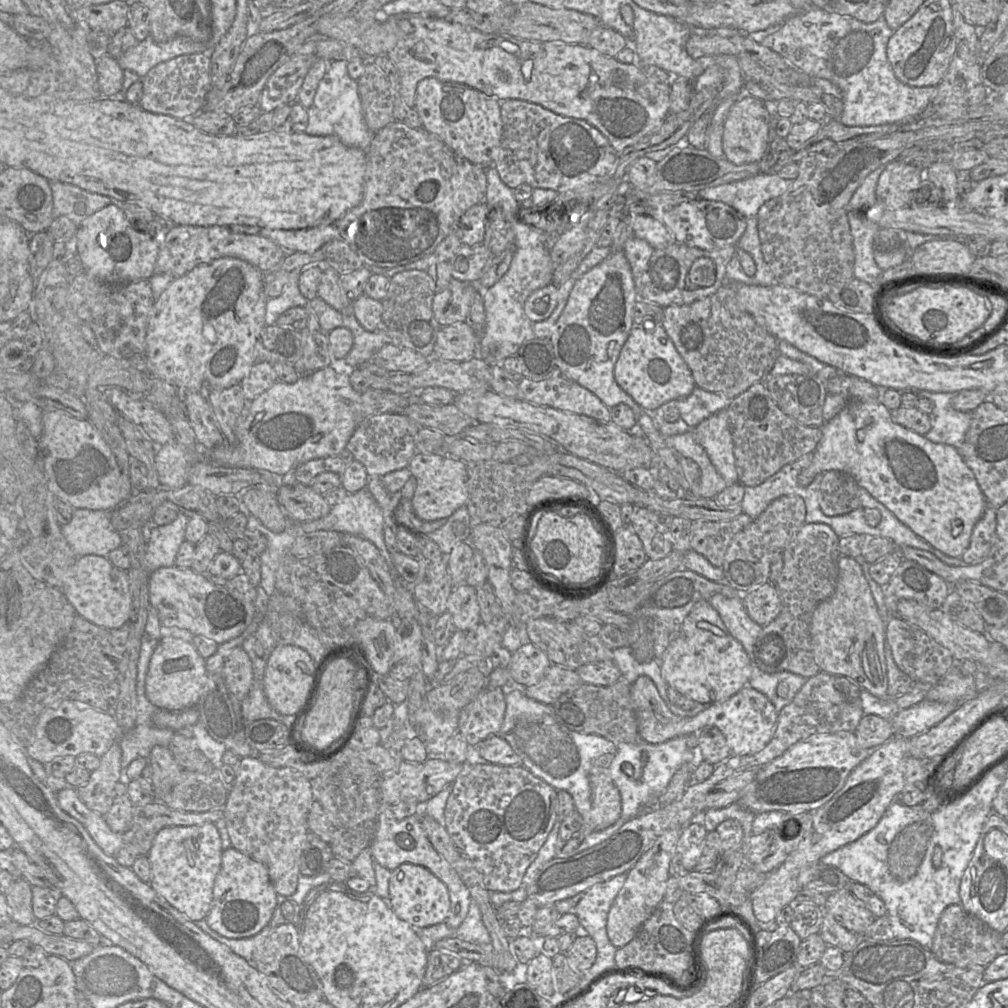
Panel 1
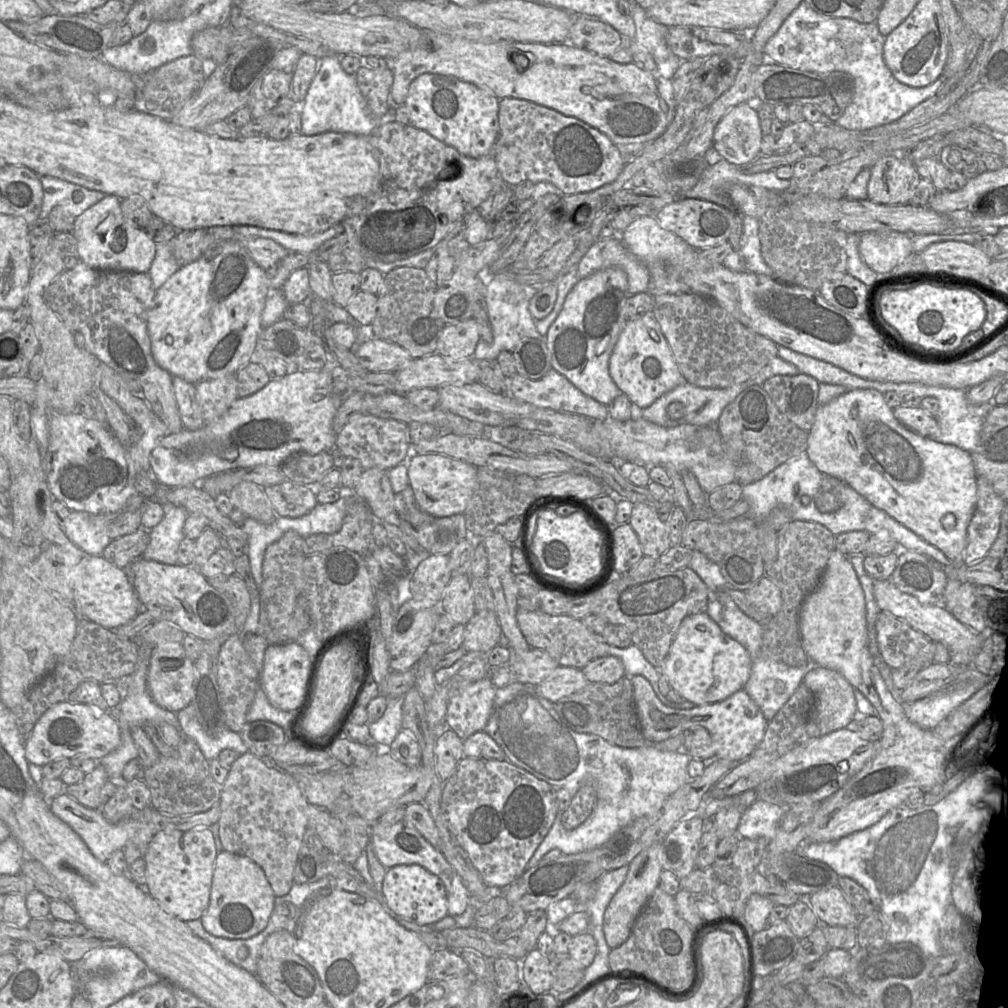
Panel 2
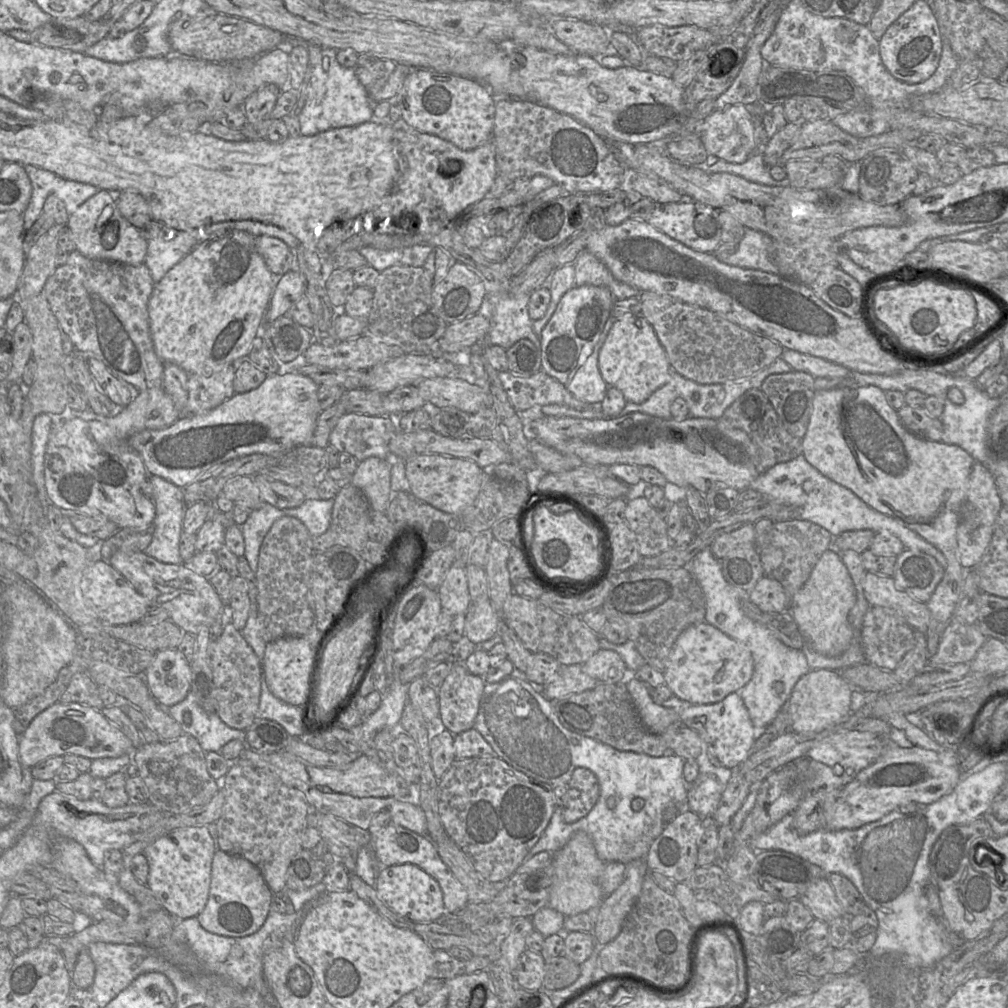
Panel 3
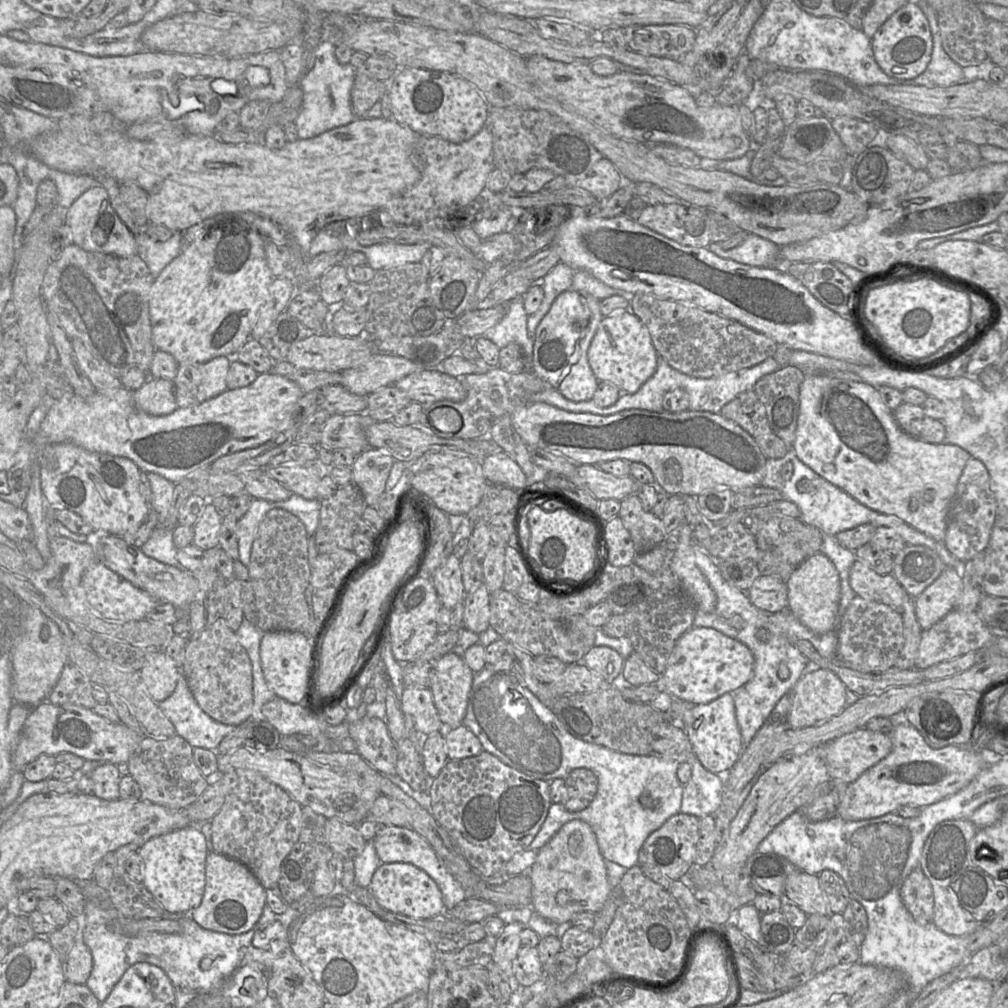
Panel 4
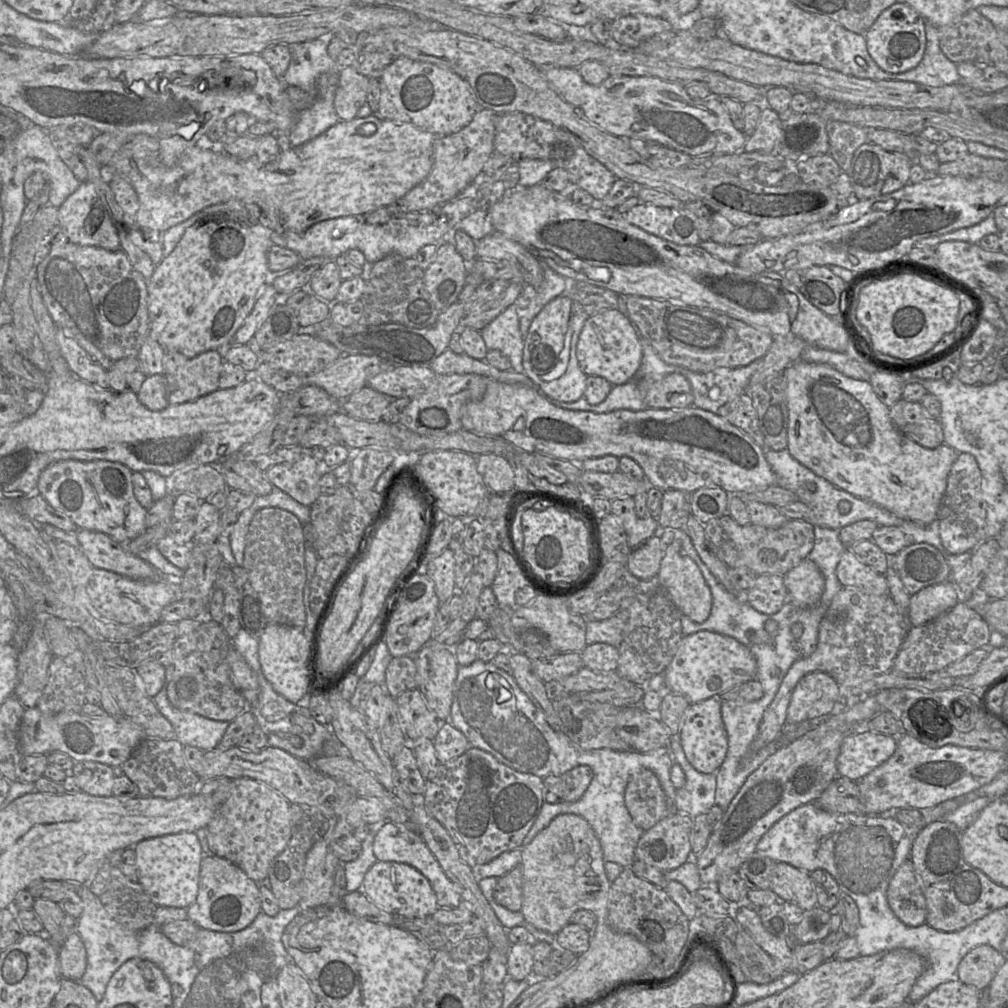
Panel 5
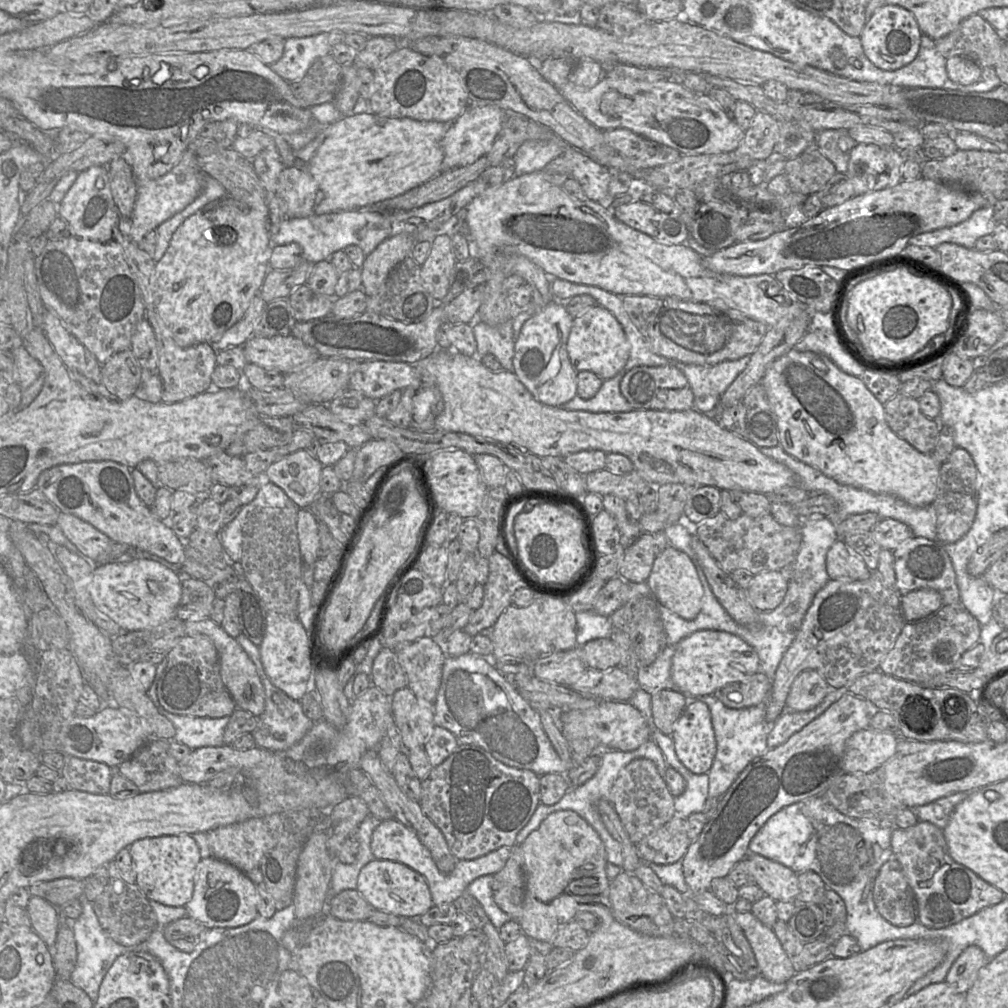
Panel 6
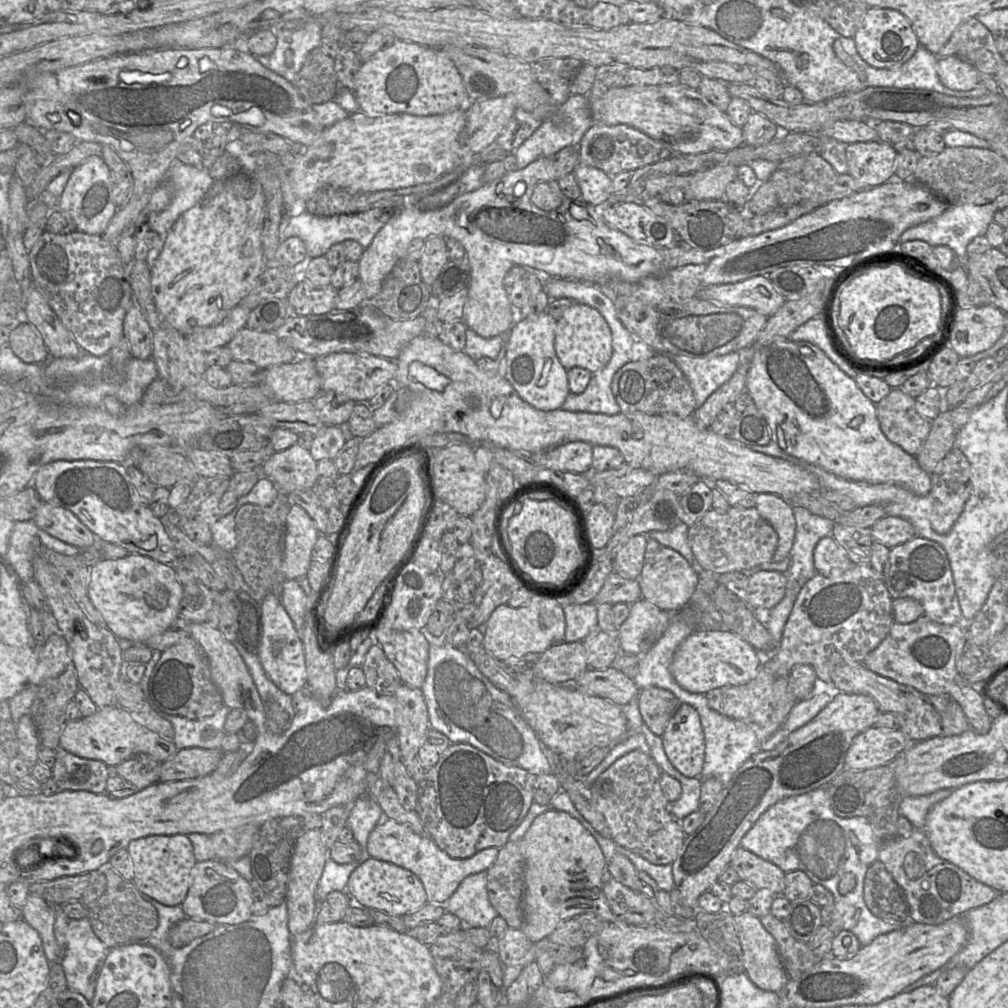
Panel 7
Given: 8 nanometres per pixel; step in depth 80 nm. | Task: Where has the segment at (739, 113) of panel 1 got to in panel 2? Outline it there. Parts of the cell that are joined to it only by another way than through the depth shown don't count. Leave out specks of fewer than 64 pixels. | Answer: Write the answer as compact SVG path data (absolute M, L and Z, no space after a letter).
M753 101L734 106L716 125L712 147L728 163L743 167L760 155L762 129Z

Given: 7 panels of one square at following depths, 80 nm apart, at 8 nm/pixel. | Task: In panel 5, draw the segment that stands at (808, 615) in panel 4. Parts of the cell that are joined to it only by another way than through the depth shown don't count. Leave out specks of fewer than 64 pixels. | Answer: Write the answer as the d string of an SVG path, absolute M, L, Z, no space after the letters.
M805 559L784 577L789 600L802 607L811 607L820 602L825 578L815 562Z

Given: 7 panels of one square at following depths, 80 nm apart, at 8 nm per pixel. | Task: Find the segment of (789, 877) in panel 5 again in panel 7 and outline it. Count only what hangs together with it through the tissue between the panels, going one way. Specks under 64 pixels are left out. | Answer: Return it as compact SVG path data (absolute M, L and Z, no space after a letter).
M742 846L734 852L730 866L737 871L741 881L756 889L769 889L775 895L782 894L784 890L786 873Z

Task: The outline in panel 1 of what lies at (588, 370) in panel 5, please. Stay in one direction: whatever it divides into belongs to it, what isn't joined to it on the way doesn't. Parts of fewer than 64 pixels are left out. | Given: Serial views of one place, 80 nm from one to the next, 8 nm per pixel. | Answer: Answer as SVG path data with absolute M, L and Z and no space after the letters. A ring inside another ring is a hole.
M653 319L642 324L633 323L615 363L614 378L643 410L650 411L670 400L686 398L696 387L691 371L661 326L661 322ZM652 324L654 327L649 330Z

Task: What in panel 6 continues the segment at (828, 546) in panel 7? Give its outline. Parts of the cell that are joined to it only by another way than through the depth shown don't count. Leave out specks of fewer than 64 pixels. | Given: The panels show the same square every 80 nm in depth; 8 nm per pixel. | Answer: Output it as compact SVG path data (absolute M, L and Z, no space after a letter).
M838 539L828 550L826 569L830 579L843 582L867 580L871 570L842 539Z

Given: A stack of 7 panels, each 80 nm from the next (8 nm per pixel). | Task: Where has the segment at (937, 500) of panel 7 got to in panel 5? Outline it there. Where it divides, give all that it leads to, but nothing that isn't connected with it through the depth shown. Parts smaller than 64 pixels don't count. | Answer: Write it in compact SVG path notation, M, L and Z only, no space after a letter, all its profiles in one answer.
M959 453L947 478L937 520L944 548L951 554L974 550L984 540L987 503L981 489L982 476L976 459L969 453Z

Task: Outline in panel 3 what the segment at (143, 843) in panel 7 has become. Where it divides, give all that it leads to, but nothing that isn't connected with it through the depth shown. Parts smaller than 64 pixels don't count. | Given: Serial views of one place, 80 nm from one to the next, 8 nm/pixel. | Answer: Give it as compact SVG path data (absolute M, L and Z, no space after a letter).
M207 826L177 828L158 837L144 850L149 866L146 885L174 919L197 917L205 908L215 851Z

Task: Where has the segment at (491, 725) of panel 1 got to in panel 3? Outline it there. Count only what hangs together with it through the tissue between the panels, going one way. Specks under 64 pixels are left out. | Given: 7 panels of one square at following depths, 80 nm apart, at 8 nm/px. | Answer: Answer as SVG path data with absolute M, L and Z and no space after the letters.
M451 664L451 671L437 689L439 714L453 735L473 728L485 687L483 676L467 671L465 664Z

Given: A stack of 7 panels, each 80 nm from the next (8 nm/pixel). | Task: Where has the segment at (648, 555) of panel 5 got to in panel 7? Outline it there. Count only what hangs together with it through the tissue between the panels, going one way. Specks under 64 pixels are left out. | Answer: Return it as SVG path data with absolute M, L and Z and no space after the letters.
M638 534L631 537L614 556L614 572L624 578L639 579L646 562L647 541L647 535Z

